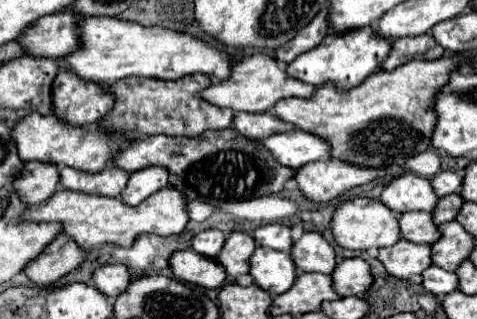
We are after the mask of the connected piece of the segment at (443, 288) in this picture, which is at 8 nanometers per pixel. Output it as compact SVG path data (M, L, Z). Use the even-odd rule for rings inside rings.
M431 266L423 272L423 288L435 296L445 296L459 288L459 278L455 272L447 272L439 266Z

